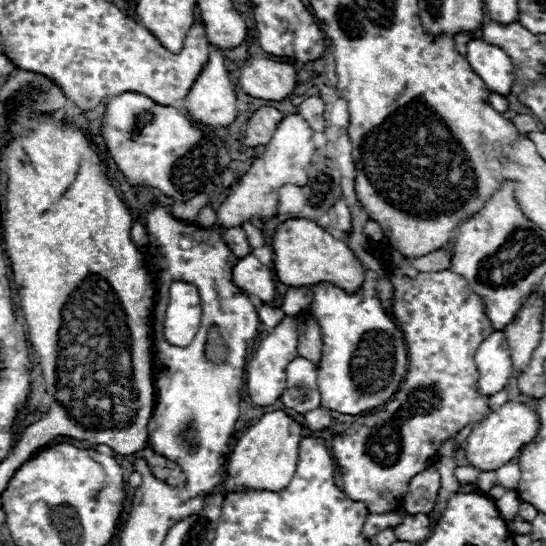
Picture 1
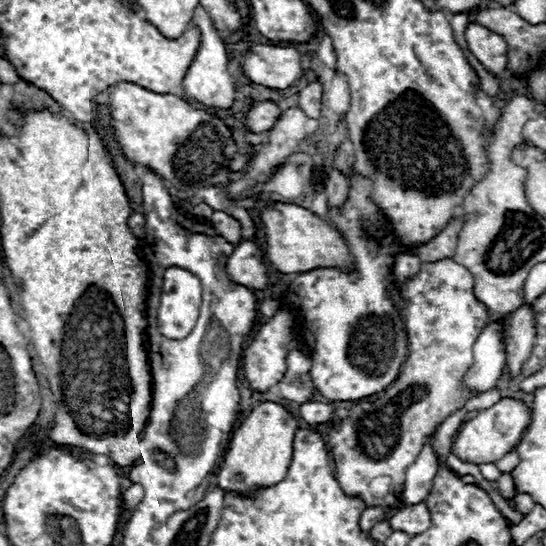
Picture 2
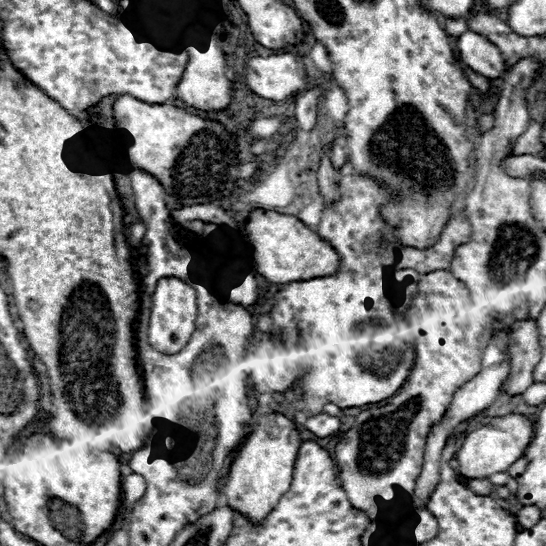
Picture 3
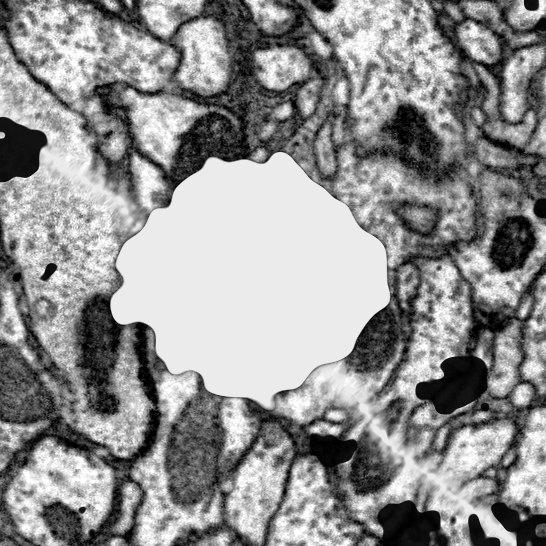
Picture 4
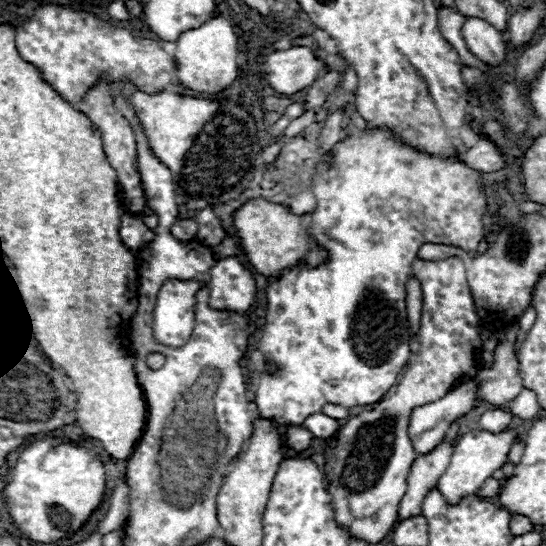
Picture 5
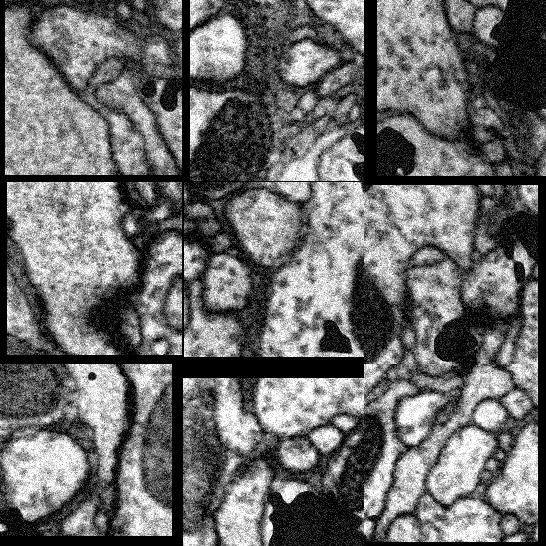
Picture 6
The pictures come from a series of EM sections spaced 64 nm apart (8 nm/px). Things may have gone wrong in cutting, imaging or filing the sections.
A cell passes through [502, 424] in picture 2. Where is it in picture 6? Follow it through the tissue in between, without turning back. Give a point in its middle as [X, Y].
[462, 460]

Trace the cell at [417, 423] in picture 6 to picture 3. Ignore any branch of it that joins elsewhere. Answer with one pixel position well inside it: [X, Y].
[477, 395]

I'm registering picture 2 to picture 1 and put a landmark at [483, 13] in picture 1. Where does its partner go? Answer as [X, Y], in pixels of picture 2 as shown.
[481, 2]

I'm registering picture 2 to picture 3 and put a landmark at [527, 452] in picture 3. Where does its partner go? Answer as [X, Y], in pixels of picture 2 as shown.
[519, 443]

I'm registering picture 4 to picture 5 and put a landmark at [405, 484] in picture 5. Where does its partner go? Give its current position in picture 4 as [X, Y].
[413, 486]

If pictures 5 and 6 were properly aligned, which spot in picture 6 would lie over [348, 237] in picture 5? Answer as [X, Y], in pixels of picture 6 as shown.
[349, 230]

